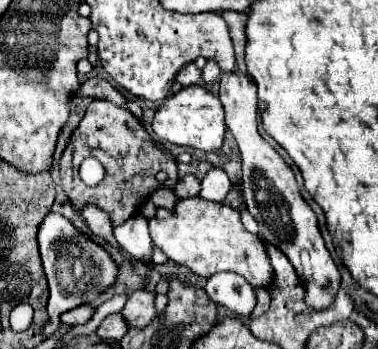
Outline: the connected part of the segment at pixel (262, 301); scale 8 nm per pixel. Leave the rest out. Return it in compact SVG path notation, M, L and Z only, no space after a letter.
M259 288L259 290L255 290L255 292L257 292L257 306L255 306L255 310L251 312L251 318L259 318L259 314L263 314L263 312L269 308L271 296L265 294L265 290L267 290L267 288Z

